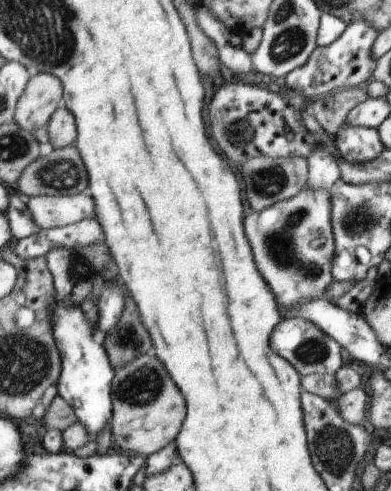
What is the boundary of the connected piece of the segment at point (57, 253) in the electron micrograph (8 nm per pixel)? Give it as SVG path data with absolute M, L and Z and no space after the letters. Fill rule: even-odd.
M56 248L49 250L44 257L53 281L56 300L62 300L70 296L72 285L69 282L67 271L74 263L70 258L71 253L64 248Z

